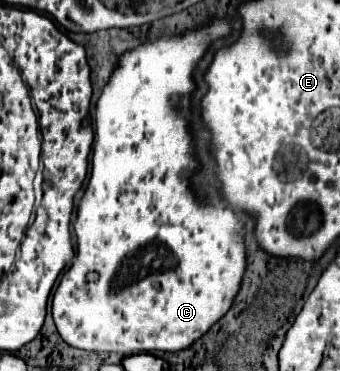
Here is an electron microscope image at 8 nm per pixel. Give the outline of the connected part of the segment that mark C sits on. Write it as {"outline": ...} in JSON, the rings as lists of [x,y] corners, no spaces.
{"outline":[[[224,20],[212,22],[208,28],[198,28],[192,32],[192,36],[172,36],[168,40],[156,40],[152,44],[144,44],[144,48],[136,48],[136,52],[126,52],[120,58],[120,68],[112,74],[112,80],[104,88],[98,104],[96,104],[96,116],[94,116],[94,156],[92,156],[92,176],[88,182],[88,188],[78,204],[78,218],[74,224],[76,234],[76,256],[70,266],[70,270],[62,276],[62,282],[58,284],[52,300],[52,316],[56,322],[56,328],[62,336],[62,340],[74,348],[90,350],[90,352],[116,352],[116,354],[138,354],[138,352],[176,352],[180,348],[188,348],[192,340],[198,340],[220,316],[224,316],[224,310],[230,308],[244,268],[246,268],[246,252],[244,252],[244,238],[240,232],[240,222],[232,214],[232,210],[224,204],[220,204],[220,210],[212,210],[214,206],[202,206],[188,190],[188,182],[184,182],[182,172],[188,170],[186,152],[190,148],[188,128],[186,128],[186,112],[188,104],[186,98],[194,90],[192,82],[192,70],[196,62],[204,56],[206,46],[214,38],[222,38],[230,34],[230,24]]]}

